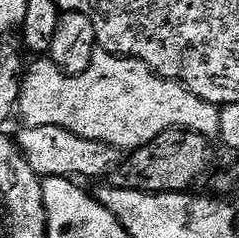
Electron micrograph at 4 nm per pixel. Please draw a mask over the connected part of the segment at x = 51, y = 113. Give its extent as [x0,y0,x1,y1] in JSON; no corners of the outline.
[17,48,219,151]

